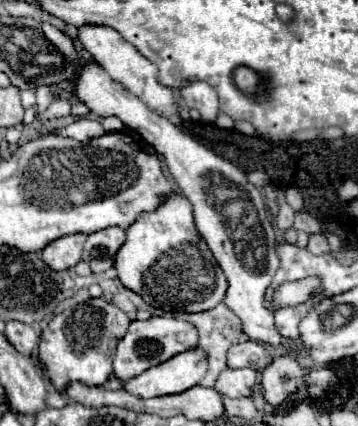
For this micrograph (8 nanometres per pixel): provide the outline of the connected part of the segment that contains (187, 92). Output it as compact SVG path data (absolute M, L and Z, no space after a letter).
M192 81L180 87L180 95L188 107L200 111L204 121L214 121L220 113L218 109L218 95L216 91L204 81Z

